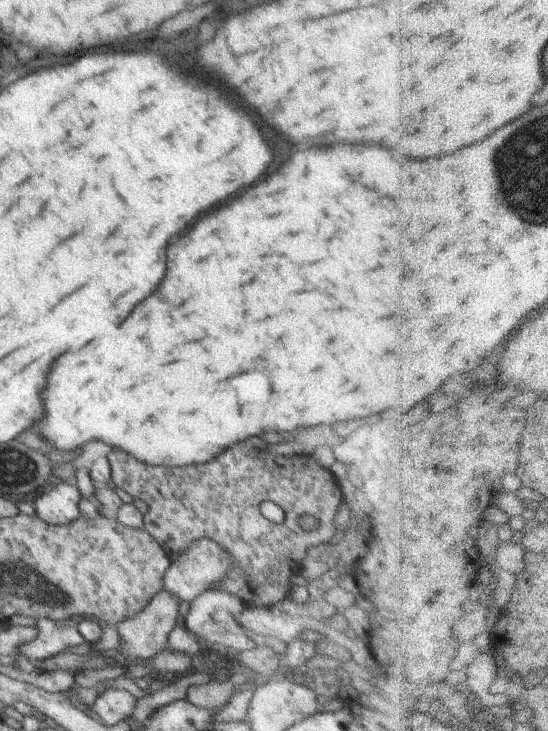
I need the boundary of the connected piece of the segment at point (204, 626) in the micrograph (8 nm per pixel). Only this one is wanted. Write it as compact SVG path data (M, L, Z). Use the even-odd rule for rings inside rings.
M212 589L203 592L192 601L190 612L181 620L181 623L192 635L195 635L200 641L208 643L210 647L234 650L236 638L238 638L238 642L246 640L235 619L236 612L242 608L242 600L238 596Z

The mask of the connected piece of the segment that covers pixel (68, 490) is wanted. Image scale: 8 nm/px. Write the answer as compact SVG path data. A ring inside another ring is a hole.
M60 482L44 491L32 506L35 514L46 524L66 524L74 522L80 515L81 492L75 482Z

